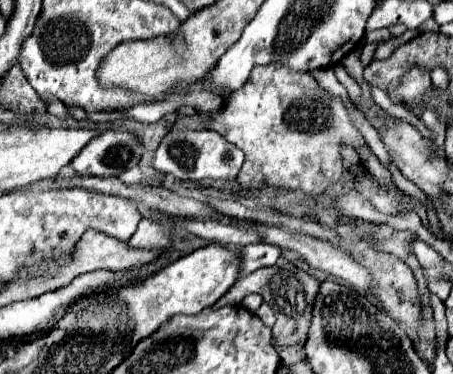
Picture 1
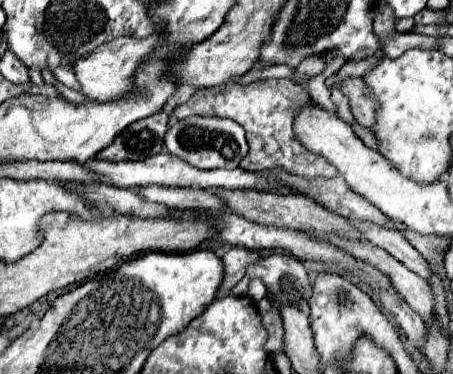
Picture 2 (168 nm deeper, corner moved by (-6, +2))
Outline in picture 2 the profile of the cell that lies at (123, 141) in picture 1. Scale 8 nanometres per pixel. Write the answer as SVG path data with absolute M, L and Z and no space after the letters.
M158 111L146 119L134 121L128 125L120 135L116 135L116 141L108 147L96 153L100 161L142 161L156 153L160 153L160 147L164 143L168 113Z

